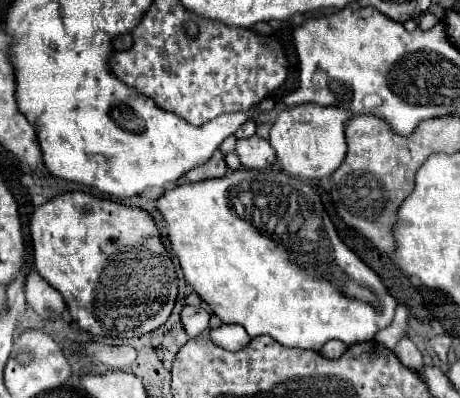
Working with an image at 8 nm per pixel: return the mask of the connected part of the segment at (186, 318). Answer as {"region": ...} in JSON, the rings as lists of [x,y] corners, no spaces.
{"region":[[[185,306],[181,312],[181,322],[191,338],[205,332],[209,328],[209,320],[211,320],[211,312],[199,306]]]}

